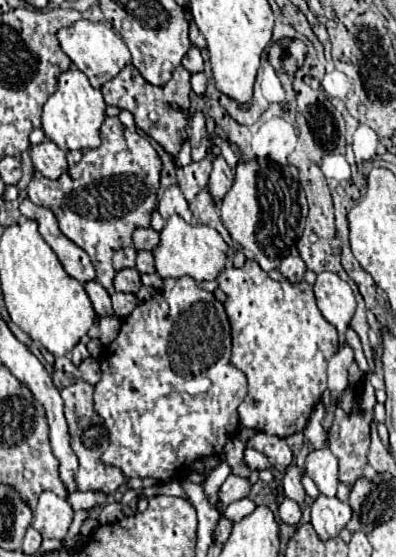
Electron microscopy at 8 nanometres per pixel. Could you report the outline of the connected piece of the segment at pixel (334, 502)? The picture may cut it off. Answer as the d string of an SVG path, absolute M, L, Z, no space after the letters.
M319 495L311 507L311 525L323 541L337 537L339 531L349 523L349 519L349 503L341 503L337 497Z

